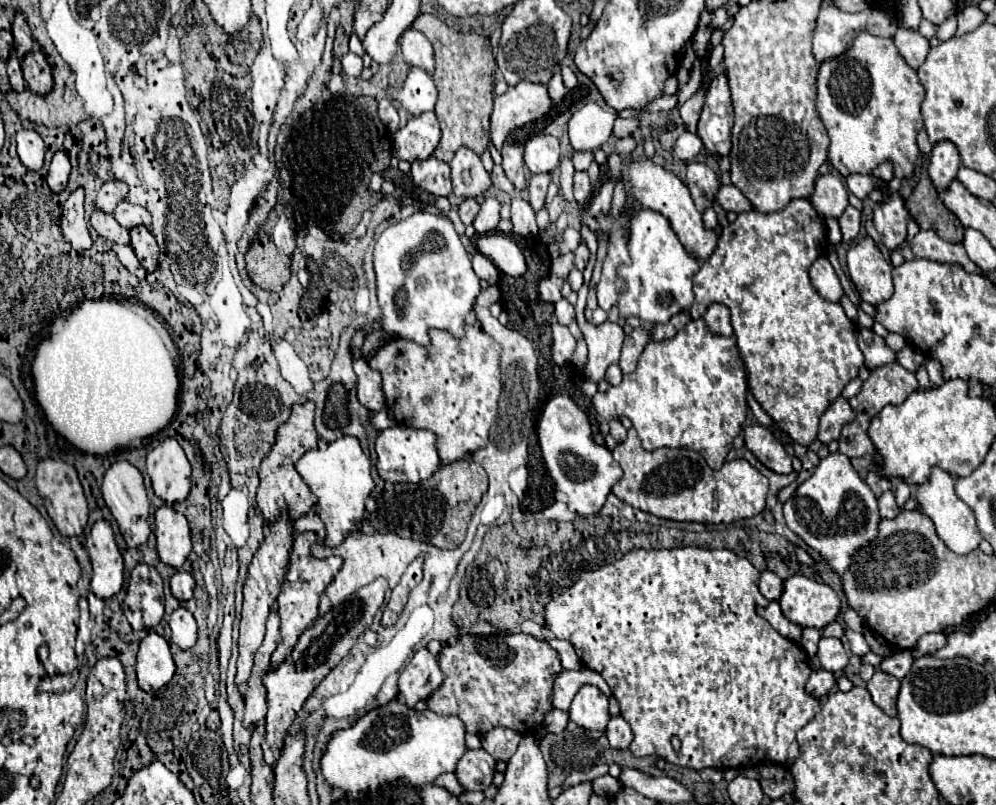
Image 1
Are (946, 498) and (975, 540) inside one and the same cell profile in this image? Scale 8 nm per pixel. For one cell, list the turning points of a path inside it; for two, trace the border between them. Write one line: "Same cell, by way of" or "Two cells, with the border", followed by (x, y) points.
Same cell, by way of (950, 524)

